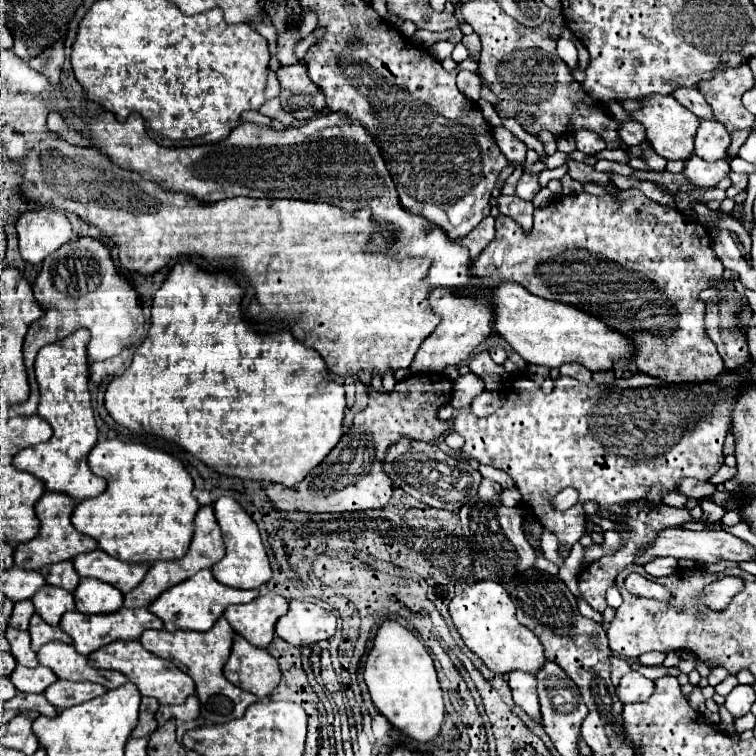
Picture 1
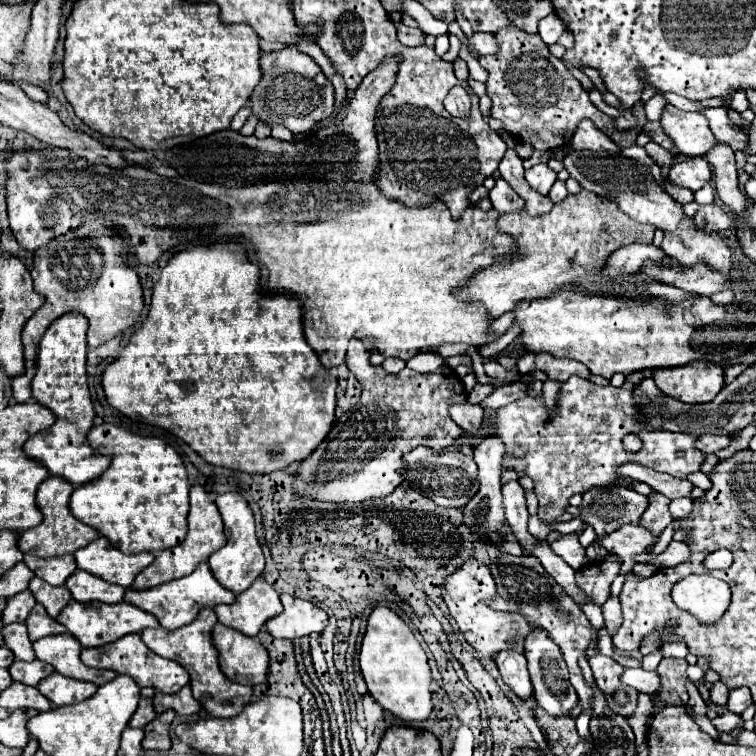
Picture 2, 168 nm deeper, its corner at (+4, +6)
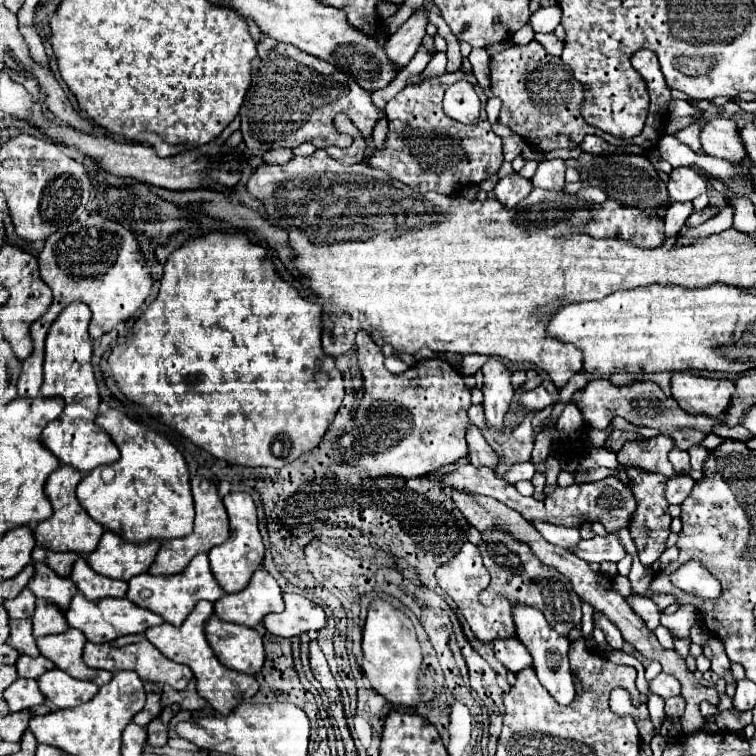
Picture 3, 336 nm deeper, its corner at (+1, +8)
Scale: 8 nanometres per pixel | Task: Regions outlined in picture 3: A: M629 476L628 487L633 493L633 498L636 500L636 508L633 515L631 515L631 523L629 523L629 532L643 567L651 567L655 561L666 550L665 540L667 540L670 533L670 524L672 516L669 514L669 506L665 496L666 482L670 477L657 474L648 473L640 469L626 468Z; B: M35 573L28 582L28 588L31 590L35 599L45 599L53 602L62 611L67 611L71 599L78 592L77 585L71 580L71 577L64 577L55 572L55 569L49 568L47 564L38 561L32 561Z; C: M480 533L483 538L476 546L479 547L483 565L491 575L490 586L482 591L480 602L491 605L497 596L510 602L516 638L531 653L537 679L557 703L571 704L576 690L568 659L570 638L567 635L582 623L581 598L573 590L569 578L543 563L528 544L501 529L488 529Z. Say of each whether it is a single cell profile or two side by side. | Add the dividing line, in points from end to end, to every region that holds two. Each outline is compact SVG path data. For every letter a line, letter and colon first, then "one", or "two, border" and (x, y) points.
A: one
B: one
C: two, border (511, 604), (522, 602), (535, 607), (542, 613), (550, 625), (559, 633), (566, 635)

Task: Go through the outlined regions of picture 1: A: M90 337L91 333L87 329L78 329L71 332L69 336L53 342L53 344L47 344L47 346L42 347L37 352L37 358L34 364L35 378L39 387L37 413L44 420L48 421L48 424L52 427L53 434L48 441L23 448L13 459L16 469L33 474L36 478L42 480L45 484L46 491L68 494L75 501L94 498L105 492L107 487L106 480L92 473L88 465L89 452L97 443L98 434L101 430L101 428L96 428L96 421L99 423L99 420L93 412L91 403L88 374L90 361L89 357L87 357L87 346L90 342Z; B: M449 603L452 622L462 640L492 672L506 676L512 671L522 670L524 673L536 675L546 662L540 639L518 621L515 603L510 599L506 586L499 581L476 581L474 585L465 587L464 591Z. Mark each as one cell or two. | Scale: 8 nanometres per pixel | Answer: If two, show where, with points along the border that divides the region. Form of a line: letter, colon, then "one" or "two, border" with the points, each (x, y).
A: one
B: one

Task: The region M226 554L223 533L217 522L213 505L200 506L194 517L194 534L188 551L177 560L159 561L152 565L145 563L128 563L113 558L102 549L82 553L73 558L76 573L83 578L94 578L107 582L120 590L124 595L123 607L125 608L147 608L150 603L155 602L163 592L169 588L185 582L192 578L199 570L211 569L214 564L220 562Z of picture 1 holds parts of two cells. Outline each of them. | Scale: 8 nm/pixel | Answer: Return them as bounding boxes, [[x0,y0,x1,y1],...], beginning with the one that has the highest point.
[[123,505,226,608],[73,548,150,595]]

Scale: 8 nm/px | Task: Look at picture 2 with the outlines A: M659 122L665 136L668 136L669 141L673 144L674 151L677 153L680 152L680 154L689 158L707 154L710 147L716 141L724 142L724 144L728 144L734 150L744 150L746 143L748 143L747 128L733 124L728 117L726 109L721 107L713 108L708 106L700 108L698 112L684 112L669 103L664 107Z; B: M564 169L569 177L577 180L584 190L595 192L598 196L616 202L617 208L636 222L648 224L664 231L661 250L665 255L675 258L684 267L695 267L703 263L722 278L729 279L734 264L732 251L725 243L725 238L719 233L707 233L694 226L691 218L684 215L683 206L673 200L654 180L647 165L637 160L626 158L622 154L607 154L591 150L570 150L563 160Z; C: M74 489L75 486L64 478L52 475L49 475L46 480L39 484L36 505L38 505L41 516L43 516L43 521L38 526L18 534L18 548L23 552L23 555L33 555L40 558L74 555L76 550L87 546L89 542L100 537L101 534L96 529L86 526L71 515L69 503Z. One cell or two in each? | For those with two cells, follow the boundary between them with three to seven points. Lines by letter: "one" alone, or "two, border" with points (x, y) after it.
A: two, border (698, 112), (707, 120), (709, 129), (716, 140)
B: one
C: one

